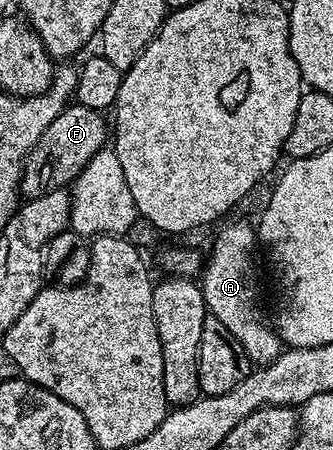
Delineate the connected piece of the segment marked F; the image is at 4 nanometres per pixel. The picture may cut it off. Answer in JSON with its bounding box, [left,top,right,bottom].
[19,104,109,199]

